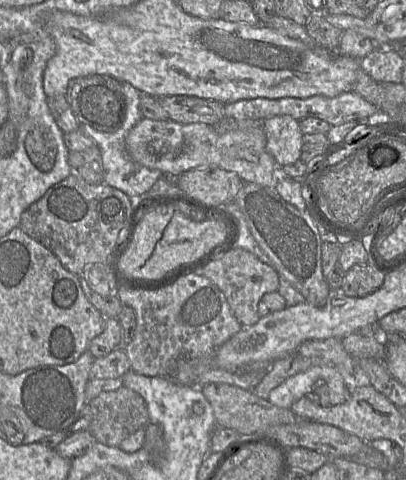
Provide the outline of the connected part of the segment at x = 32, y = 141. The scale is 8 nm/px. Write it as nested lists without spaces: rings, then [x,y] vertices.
[[[33,124],[28,129],[24,147],[30,161],[39,171],[51,171],[56,160],[57,145],[43,124]]]

